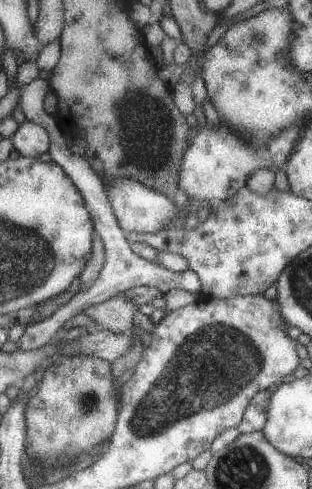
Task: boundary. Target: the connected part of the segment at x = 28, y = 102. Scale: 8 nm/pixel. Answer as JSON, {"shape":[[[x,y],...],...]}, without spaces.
{"shape":[[[38,76],[32,81],[19,89],[19,97],[16,106],[21,109],[25,120],[41,125],[47,132],[49,137],[48,148],[46,152],[49,154],[50,161],[58,165],[63,173],[73,182],[73,185],[78,189],[84,201],[85,209],[88,211],[92,221],[92,226],[97,235],[101,238],[104,245],[104,260],[95,278],[95,281],[86,289],[79,290],[71,298],[69,298],[61,307],[58,307],[47,318],[43,318],[38,322],[33,322],[25,327],[21,337],[16,341],[16,350],[36,350],[48,343],[53,337],[55,331],[62,327],[65,321],[69,321],[71,317],[75,317],[77,313],[82,313],[85,308],[101,303],[103,300],[111,296],[121,294],[125,290],[133,286],[149,286],[155,289],[160,289],[163,293],[169,289],[181,289],[181,291],[189,291],[189,293],[200,293],[200,281],[198,277],[191,271],[185,270],[182,272],[171,272],[159,263],[152,263],[138,257],[134,251],[129,248],[130,243],[127,241],[126,235],[128,232],[123,231],[117,223],[109,202],[107,201],[103,183],[100,177],[90,168],[90,165],[85,159],[70,153],[63,135],[57,128],[57,124],[53,118],[43,110],[43,97],[49,91],[46,80]]]}

